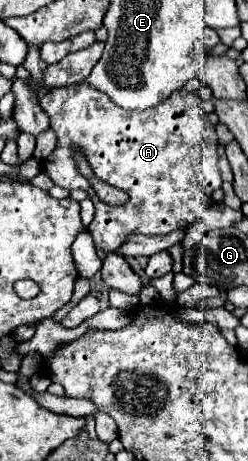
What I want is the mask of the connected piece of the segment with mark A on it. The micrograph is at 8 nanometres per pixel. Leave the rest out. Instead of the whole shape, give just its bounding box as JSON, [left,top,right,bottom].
[39,84,223,252]

